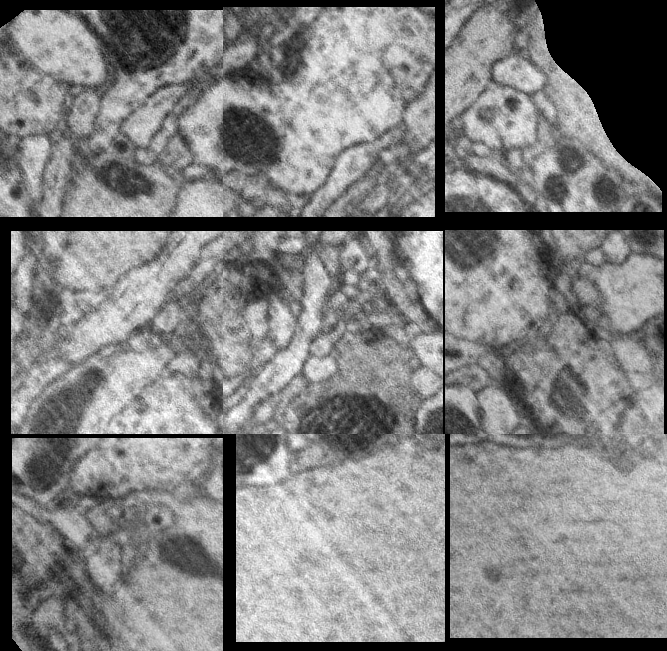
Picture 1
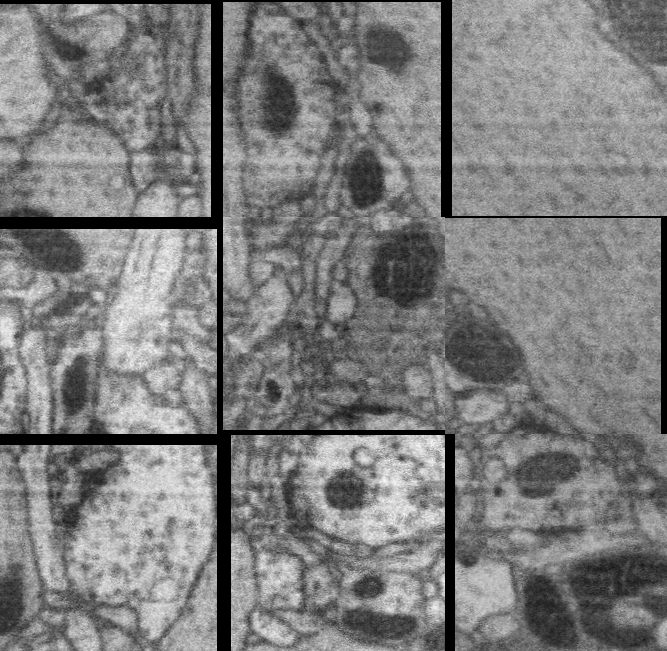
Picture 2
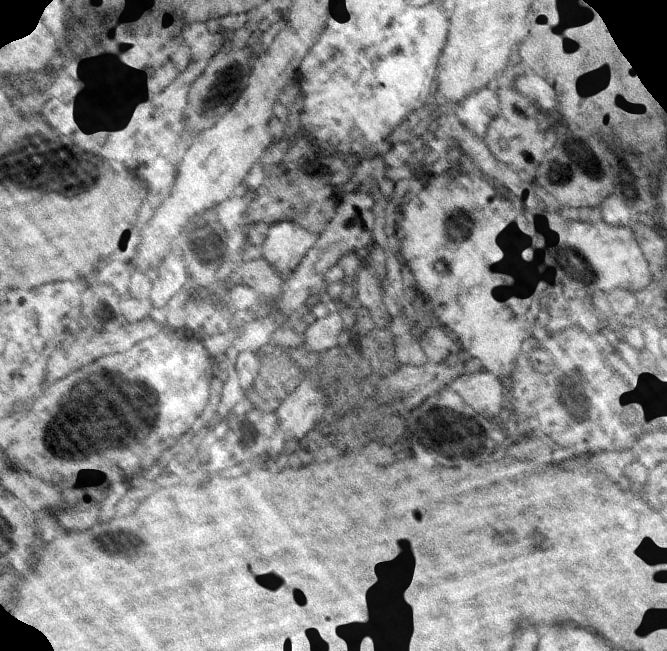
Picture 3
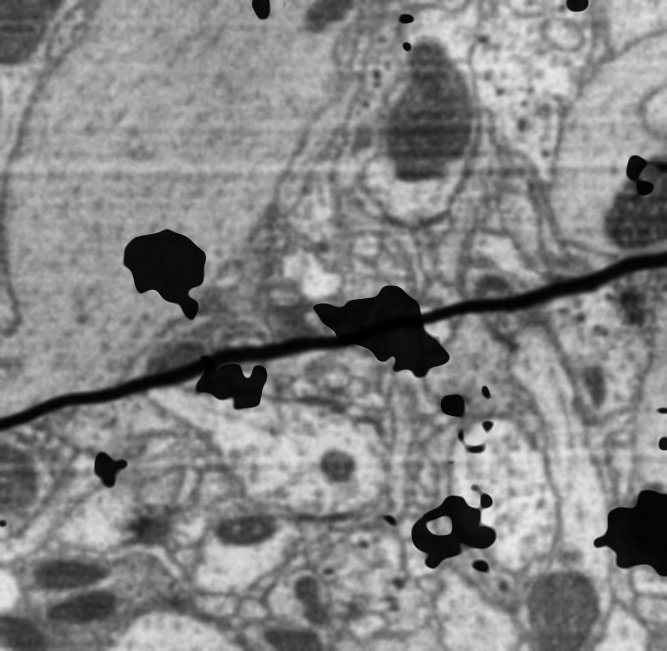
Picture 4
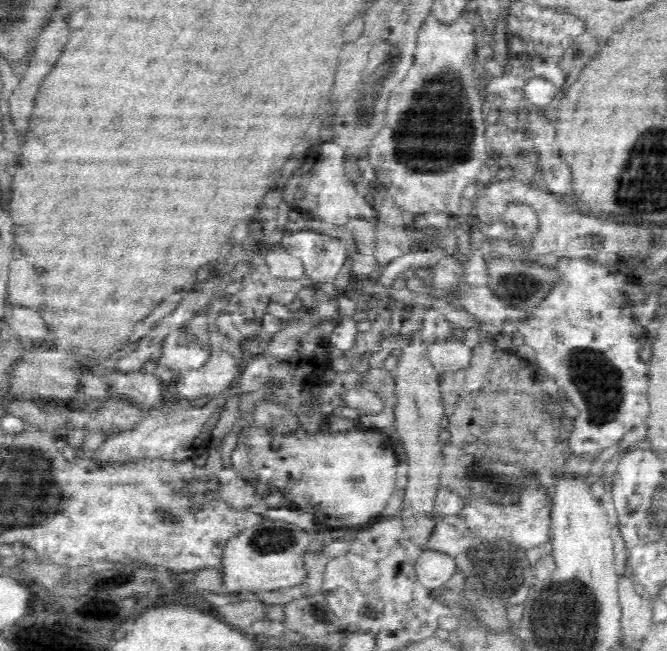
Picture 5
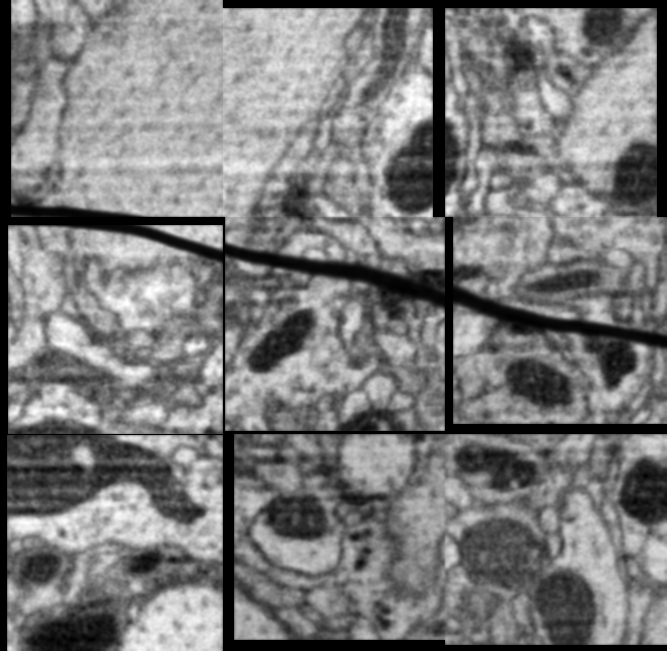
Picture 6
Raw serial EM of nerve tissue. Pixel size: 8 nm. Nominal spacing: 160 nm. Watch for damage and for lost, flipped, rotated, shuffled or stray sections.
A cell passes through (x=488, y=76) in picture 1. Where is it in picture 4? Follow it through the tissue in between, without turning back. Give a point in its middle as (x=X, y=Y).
(x=484, y=639)

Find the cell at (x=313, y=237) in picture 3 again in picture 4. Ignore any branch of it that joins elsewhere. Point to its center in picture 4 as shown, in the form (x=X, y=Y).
(x=437, y=331)

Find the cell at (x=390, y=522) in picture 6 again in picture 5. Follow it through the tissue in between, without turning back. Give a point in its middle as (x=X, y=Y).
(x=419, y=411)

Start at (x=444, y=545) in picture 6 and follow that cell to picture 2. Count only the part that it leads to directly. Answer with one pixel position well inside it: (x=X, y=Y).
(x=277, y=574)

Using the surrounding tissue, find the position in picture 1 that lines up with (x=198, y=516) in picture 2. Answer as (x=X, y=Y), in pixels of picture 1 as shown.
(x=386, y=119)

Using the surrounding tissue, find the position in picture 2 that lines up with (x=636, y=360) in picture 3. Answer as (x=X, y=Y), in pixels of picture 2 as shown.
(x=560, y=538)

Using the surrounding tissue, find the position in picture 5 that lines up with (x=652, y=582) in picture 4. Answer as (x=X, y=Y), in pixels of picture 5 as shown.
(x=655, y=591)

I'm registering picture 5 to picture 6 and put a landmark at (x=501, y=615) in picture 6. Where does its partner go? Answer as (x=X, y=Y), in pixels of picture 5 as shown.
(x=500, y=627)

